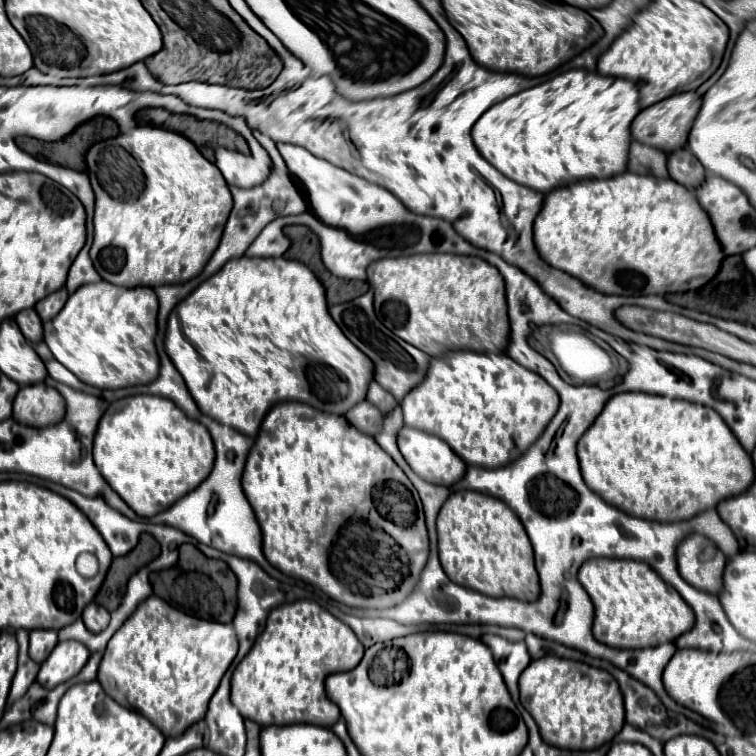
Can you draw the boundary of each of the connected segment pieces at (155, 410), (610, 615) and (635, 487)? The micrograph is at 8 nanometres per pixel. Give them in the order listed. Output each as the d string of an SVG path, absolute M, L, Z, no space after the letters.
M151 394L119 398L99 420L93 460L107 484L139 516L151 518L191 492L211 472L215 450L203 424L191 420L171 400Z
M589 558L579 568L579 582L593 602L593 636L601 644L613 648L657 646L673 642L695 622L693 610L679 592L661 580L661 576L645 562L625 558Z
M621 392L609 398L601 414L577 442L585 484L607 504L637 518L675 522L715 508L719 500L741 494L755 478L751 456L739 446L723 418L709 406L645 392Z

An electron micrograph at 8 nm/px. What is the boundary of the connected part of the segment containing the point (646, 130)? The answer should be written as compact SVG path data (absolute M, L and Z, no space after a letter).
M681 92L673 94L665 100L659 100L647 108L643 108L631 122L631 136L637 142L659 148L663 152L671 152L685 146L687 126L691 126L691 118L695 118L695 110L699 110L699 94L697 92Z

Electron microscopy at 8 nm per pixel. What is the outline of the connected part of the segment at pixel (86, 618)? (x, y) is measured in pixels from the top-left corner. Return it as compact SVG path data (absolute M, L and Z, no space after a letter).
M91 602L91 604L87 604L85 610L83 610L83 622L85 622L85 626L87 626L91 632L101 632L101 630L105 630L107 624L109 624L109 612L107 612L103 606Z

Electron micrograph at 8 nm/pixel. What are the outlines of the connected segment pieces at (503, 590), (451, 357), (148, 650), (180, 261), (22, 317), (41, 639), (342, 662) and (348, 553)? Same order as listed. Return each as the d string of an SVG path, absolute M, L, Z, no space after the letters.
M473 490L453 492L439 510L437 538L441 566L453 582L487 596L513 596L519 600L539 596L539 576L529 536L505 502Z
M453 350L439 358L431 358L425 378L401 400L407 426L439 436L463 462L475 466L501 466L503 462L511 462L511 458L519 458L519 454L523 454L523 450L527 450L543 432L543 426L555 416L557 408L559 396L539 374L523 368L505 354L471 350Z
M149 596L137 606L137 610L109 640L105 656L99 666L97 680L103 686L103 690L107 690L111 698L115 698L115 702L147 716L151 722L155 722L155 726L159 726L159 730L163 730L167 738L175 738L205 716L207 704L235 656L237 656L237 634L231 624L199 620L169 606L159 596Z
M137 126L129 132L121 132L115 138L101 140L93 144L87 154L85 154L85 164L87 164L87 176L91 182L91 188L95 192L95 216L93 216L93 226L95 226L95 236L93 236L93 246L91 246L91 260L99 276L111 284L125 286L125 288L135 288L135 286L161 286L161 284L183 284L191 278L195 278L207 260L211 258L215 246L219 244L219 238L223 234L223 226L227 222L227 214L231 212L231 192L227 188L227 182L221 178L221 174L215 170L215 164L211 164L207 158L201 156L201 152L195 148L191 140L185 136L157 128L157 126Z
M27 308L27 310L21 310L17 316L15 316L23 336L29 340L29 342L41 342L43 340L43 326L41 326L41 318L37 316L35 308Z
M43 628L31 630L29 632L29 654L31 654L31 658L41 664L51 654L51 650L55 648L57 642L59 642L57 630L43 630Z
M295 600L283 606L277 606L271 610L267 618L265 630L255 640L249 654L239 662L239 666L233 672L231 678L231 702L241 712L243 718L251 718L253 722L259 722L259 726L271 726L271 724L295 724L295 722L311 722L319 726L331 728L339 716L341 710L335 702L329 700L325 692L325 676L331 672L347 672L353 670L361 658L363 658L363 644L357 640L355 632L337 620L333 614L329 614L325 608L321 608L313 600Z
M279 402L279 404L275 404L267 412L267 416L265 416L261 428L259 428L255 444L253 444L249 456L247 456L247 464L245 464L245 472L243 472L241 482L243 482L243 492L245 492L253 512L257 516L261 532L263 532L263 554L283 574L293 576L293 578L301 578L301 580L321 588L333 600L343 602L347 606L357 606L357 608L395 606L397 602L407 598L407 594L415 588L415 582L419 580L419 574L421 574L421 570L427 562L427 554L429 554L429 538L427 538L423 508L421 508L417 490L407 480L403 470L391 460L391 456L385 450L379 450L379 444L373 440L373 436L367 436L367 434L355 430L343 416L323 414L321 410L315 410L315 408L311 408L303 402Z

